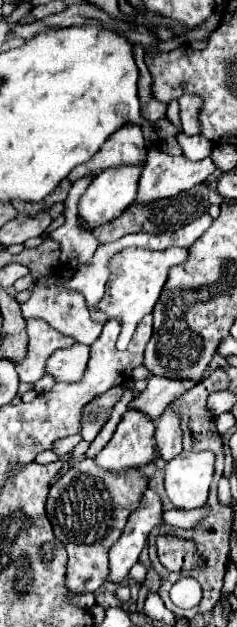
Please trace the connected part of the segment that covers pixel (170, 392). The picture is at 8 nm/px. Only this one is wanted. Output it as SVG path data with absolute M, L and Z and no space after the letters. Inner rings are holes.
M152 376L148 380L146 390L142 390L130 402L130 408L142 412L150 420L158 420L160 414L164 412L164 408L168 404L172 404L172 400L180 398L190 386L194 386L194 382L190 382L190 380L170 380L170 378Z

